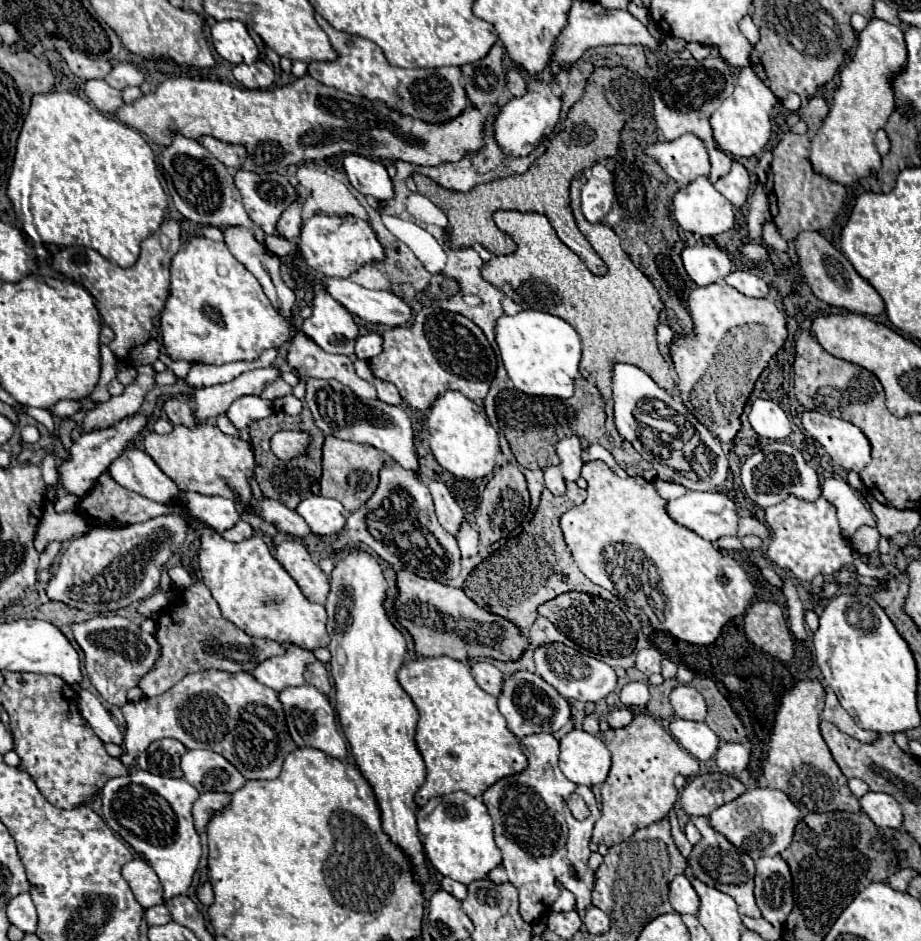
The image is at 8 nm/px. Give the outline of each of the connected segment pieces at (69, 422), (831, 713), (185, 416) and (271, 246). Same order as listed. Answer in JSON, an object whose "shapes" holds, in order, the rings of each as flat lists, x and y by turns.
{"shapes":[[[62,418,62,420,60,420,60,440,62,440,64,448,68,448,68,446,72,444,70,435,75,427,76,423,72,420,72,418]],[[824,686,824,690,826,690,826,706,824,706,822,714,820,714,820,720,828,720,828,722,836,724,842,732,854,736,860,742,872,742,872,740,876,740,878,734,872,734,870,730,862,730,860,726,856,726,856,722,852,720,852,716,840,706,836,694,828,686]],[[168,396,162,404,162,410,170,418,172,424,184,424,184,426,194,426,196,420,192,418,192,406,182,396]],[[266,236,264,244,266,244,266,248,268,248,272,254,276,254,276,256,280,256,280,258,286,258,286,256,292,254,292,250,296,248,292,242,288,242,288,240,284,240,284,238,278,238,278,236]]]}

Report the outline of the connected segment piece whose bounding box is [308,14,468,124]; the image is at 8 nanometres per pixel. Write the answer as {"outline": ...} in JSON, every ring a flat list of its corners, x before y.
{"outline":[[316,14,316,22,328,34,332,50,338,54,336,60,312,62,308,66,308,74,324,86,332,86,352,96,364,96,368,100,380,100,386,108,402,116,424,120,428,124,446,124,468,108,468,98,460,84,462,70,458,66,398,68,384,58,382,50,372,40,334,30,320,14]]}

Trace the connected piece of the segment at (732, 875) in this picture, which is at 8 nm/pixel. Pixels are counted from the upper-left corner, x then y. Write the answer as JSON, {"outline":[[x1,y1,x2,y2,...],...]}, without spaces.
{"outline":[[692,816,690,822,702,832,702,842,694,846,692,850,692,856,688,858,688,864,694,872,694,876,698,880,702,880,704,884,712,886,712,888,718,888,720,892,732,896,738,904,738,910,740,914,746,914,750,918,760,918,760,910,754,902,754,860,748,858,748,854,740,854,740,850,736,850,722,834,716,834,710,826,708,826,708,820,704,816]]}

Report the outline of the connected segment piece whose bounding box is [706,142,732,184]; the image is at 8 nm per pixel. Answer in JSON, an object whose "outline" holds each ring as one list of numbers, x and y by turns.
{"outline":[[708,142,706,144,706,150,710,154,710,164,712,164,712,170,710,170,708,180,714,184,718,178,722,178,724,174,728,174,730,166,732,166,732,156,724,154,714,142]]}

